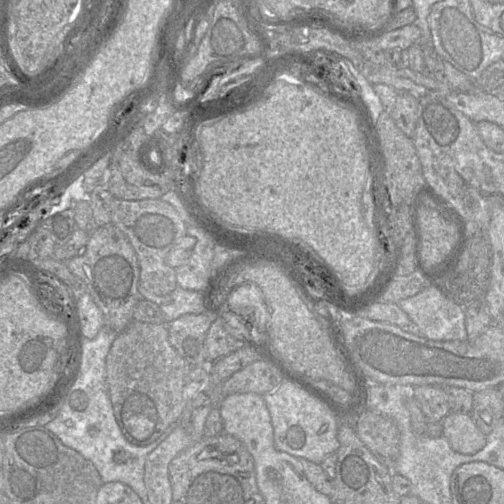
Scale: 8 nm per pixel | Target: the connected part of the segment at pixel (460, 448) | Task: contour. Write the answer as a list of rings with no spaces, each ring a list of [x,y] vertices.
[[[450,412],[441,423],[443,435],[451,447],[461,454],[475,454],[487,443],[487,435],[475,424],[470,413]]]

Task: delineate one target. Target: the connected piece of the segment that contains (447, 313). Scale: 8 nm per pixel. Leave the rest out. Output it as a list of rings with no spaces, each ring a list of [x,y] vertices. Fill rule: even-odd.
[[[425,284],[422,290],[409,298],[397,303],[409,316],[414,330],[420,336],[435,341],[466,341],[468,339],[465,324],[465,308],[449,299],[437,286]]]

